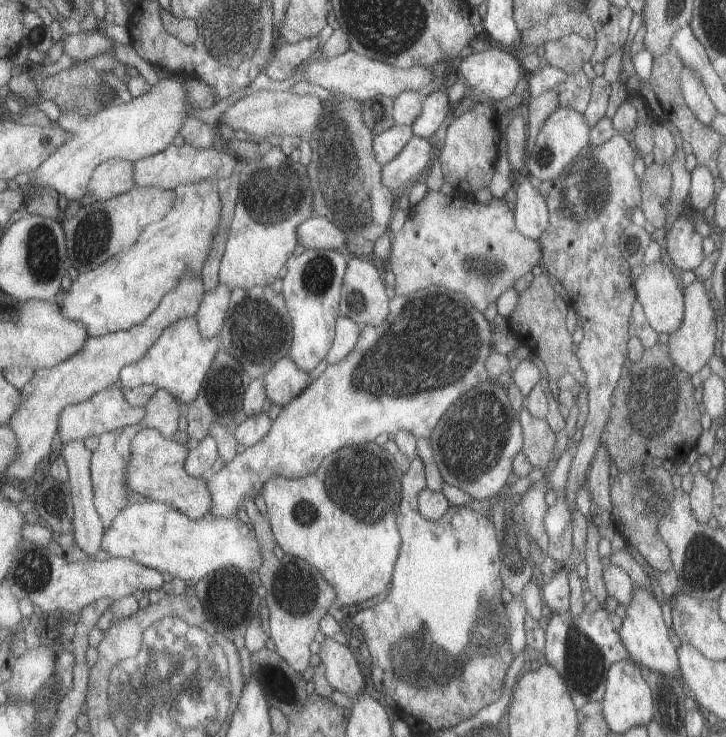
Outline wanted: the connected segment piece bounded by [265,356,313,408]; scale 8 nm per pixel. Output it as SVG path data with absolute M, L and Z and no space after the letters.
M281 358L279 364L265 376L267 378L267 392L271 404L283 408L297 396L305 392L313 384L311 376L297 368L293 358Z

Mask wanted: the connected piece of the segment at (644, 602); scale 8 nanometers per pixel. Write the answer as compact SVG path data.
M635 586L631 602L625 606L627 614L621 624L621 642L627 646L631 660L637 664L649 666L649 670L659 670L663 676L675 676L681 680L681 670L679 670L679 658L677 658L677 648L669 642L667 626L661 616L661 606L655 600L655 596L647 588Z

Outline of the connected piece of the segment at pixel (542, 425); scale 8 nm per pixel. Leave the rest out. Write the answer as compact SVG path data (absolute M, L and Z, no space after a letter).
M525 406L519 414L519 420L523 426L523 450L521 452L525 454L525 458L529 458L529 462L535 468L541 468L545 472L549 464L549 456L555 450L557 434L553 432L547 420L535 418Z

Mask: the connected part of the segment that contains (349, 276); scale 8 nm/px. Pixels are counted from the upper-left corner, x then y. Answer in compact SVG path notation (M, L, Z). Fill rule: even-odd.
M349 258L341 286L341 316L353 318L361 328L381 324L389 314L389 296L377 268L369 258Z

